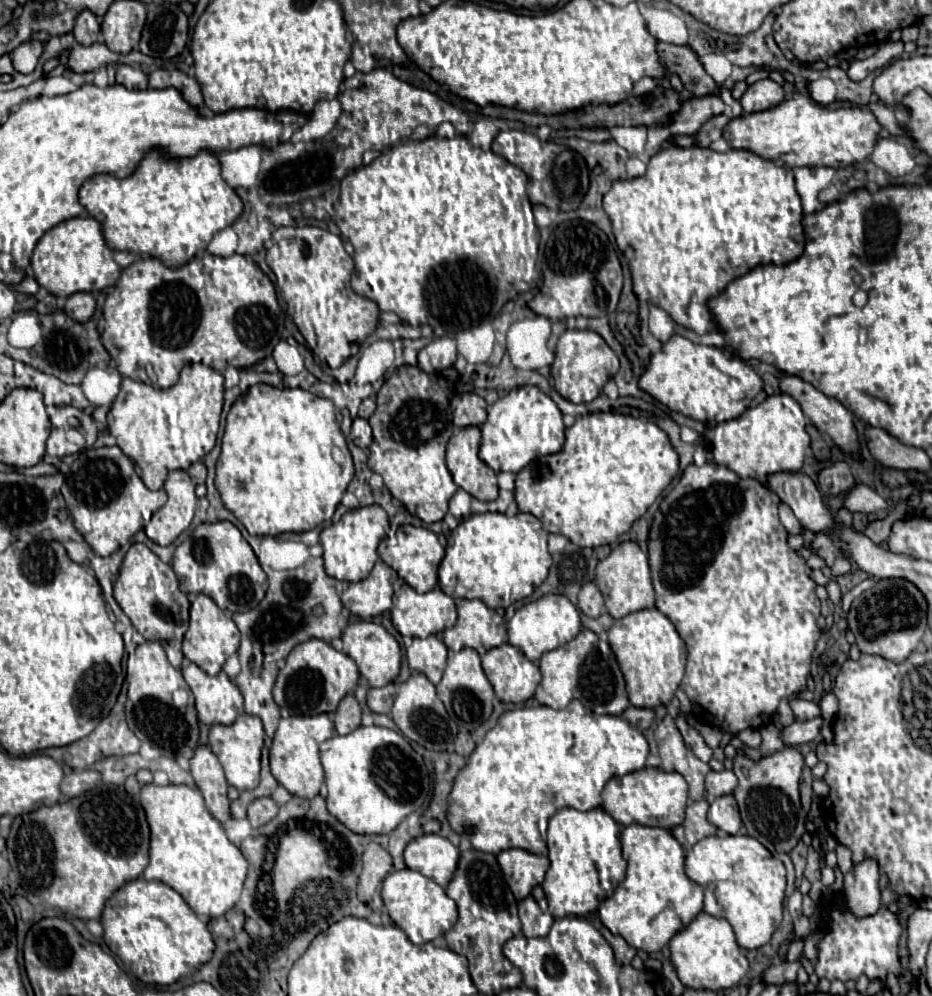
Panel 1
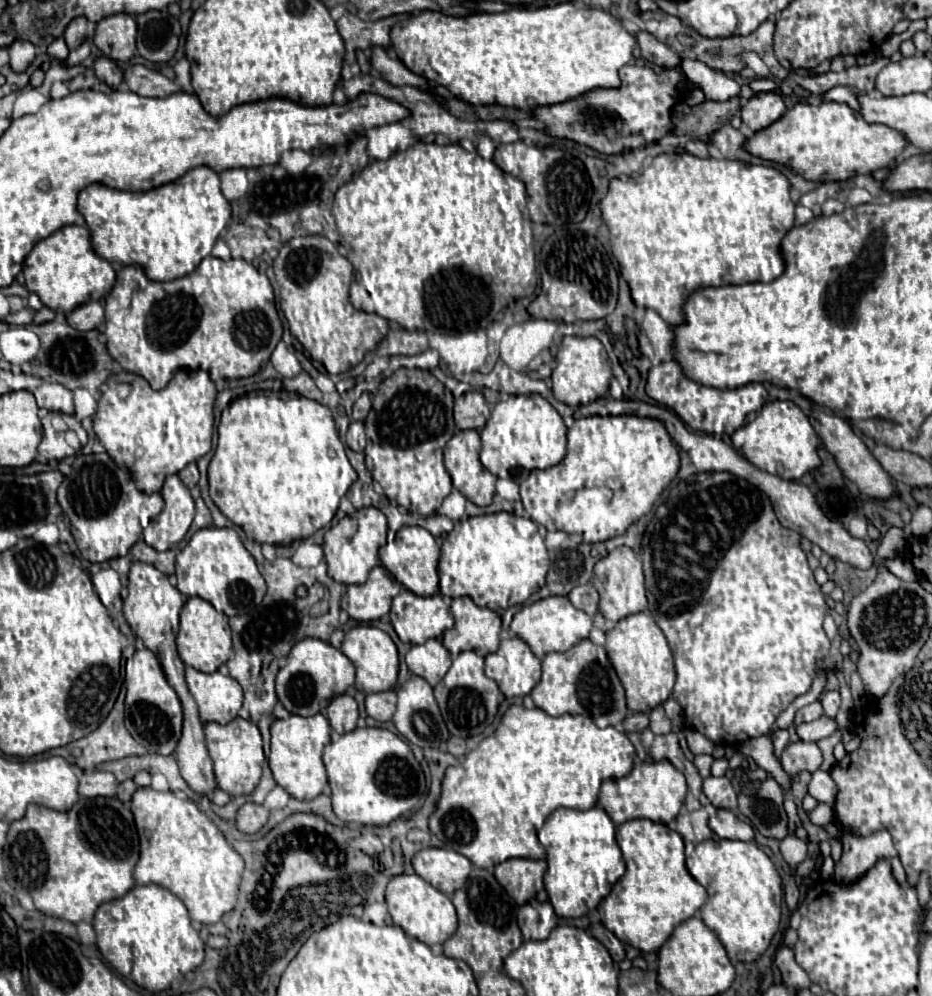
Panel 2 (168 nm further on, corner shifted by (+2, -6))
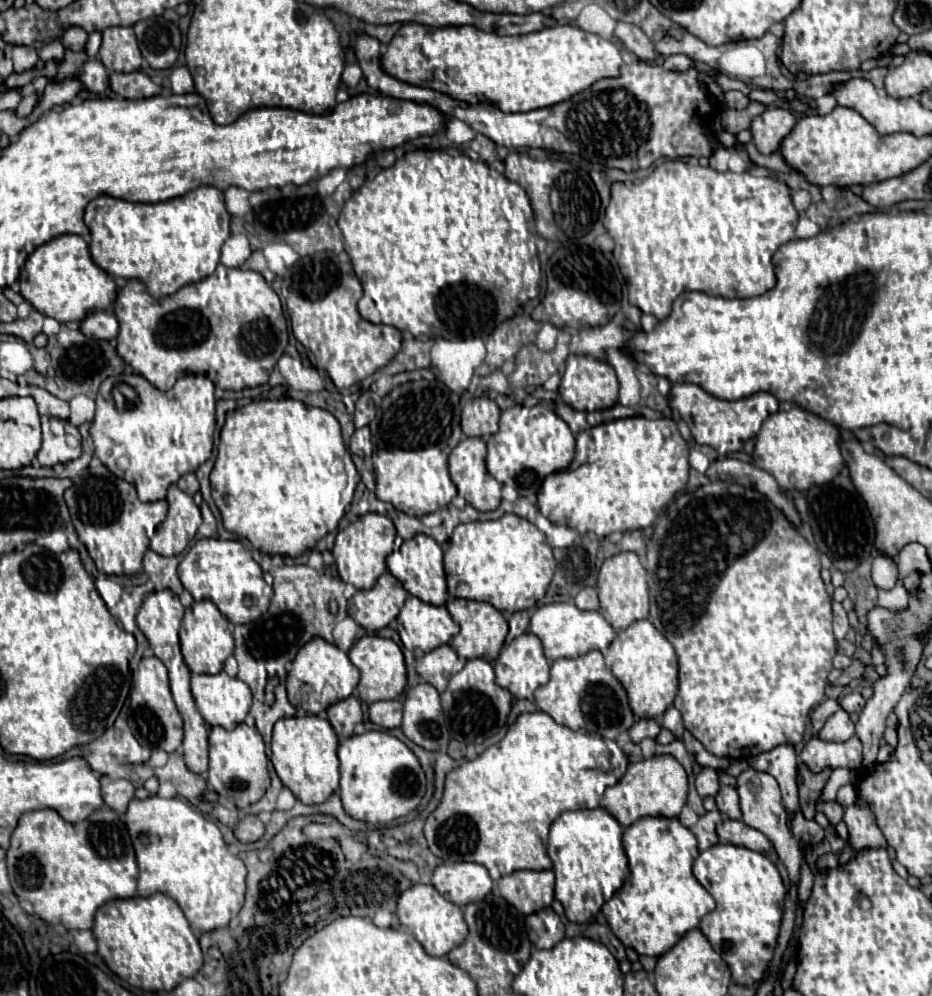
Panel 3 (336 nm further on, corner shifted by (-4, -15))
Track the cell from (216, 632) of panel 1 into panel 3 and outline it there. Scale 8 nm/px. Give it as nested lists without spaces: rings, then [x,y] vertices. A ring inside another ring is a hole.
[[[209,599],[195,601],[191,607],[185,609],[185,617],[179,629],[179,639],[181,639],[183,659],[193,673],[211,673],[211,675],[219,673],[223,669],[225,659],[235,649],[231,621],[225,615],[221,615],[221,611]]]

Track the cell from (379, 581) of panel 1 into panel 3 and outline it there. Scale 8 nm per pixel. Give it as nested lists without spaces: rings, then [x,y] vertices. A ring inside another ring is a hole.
[[[387,571],[371,589],[357,591],[349,599],[347,613],[369,633],[375,633],[397,617],[403,603],[403,593],[401,581]]]

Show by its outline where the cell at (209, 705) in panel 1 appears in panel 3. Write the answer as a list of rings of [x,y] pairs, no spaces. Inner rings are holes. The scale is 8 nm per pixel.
[[[225,671],[217,675],[191,675],[191,691],[197,703],[199,713],[203,719],[213,727],[219,725],[223,729],[235,729],[239,723],[245,721],[249,709],[251,709],[251,689],[247,683],[243,683],[237,677],[229,677]]]

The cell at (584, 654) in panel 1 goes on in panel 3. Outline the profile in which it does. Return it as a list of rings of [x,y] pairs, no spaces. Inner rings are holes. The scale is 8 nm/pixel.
[[[591,651],[575,659],[553,661],[551,679],[547,685],[541,685],[535,691],[535,703],[557,723],[567,725],[569,729],[587,729],[587,731],[605,733],[607,739],[615,739],[621,731],[629,731],[629,727],[635,723],[635,715],[629,707],[625,689],[607,669],[603,655],[599,651]]]

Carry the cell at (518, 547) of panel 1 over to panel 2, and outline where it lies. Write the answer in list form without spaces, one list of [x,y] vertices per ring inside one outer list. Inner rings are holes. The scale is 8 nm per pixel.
[[[497,512],[497,514],[463,518],[461,522],[455,524],[455,528],[449,532],[449,536],[443,540],[441,546],[439,588],[441,594],[447,598],[469,596],[477,606],[489,610],[499,610],[499,608],[505,610],[509,606],[523,604],[533,592],[545,586],[547,570],[549,570],[549,554],[537,524],[529,518],[521,518],[509,512]]]

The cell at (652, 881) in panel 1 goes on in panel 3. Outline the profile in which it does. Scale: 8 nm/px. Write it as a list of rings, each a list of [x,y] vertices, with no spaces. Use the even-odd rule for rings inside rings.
[[[643,817],[635,821],[633,825],[625,827],[623,833],[623,847],[629,857],[629,869],[631,875],[623,883],[623,887],[605,903],[603,911],[607,917],[607,923],[615,937],[625,945],[633,947],[639,955],[659,957],[665,951],[669,951],[689,929],[699,927],[699,921],[703,915],[713,911],[715,901],[713,897],[703,889],[703,885],[693,877],[693,855],[697,855],[697,839],[695,835],[681,825],[677,817]]]

